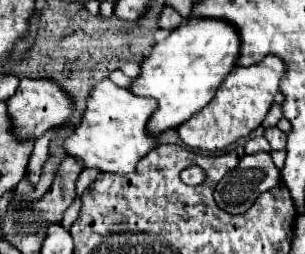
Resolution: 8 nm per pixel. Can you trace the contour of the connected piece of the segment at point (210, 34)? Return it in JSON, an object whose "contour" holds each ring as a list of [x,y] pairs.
{"contour":[[[187,18],[179,28],[175,28],[165,40],[157,42],[149,56],[143,58],[141,62],[141,72],[129,86],[135,96],[143,98],[155,98],[157,100],[157,110],[151,114],[147,122],[147,134],[159,136],[169,128],[177,128],[183,122],[187,122],[193,114],[197,114],[203,106],[209,104],[213,94],[217,92],[219,84],[225,80],[225,76],[235,68],[239,56],[239,34],[237,30],[223,22],[223,20],[203,20],[203,18]]]}

